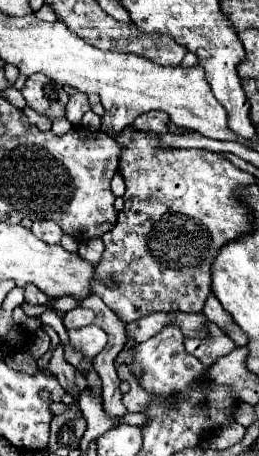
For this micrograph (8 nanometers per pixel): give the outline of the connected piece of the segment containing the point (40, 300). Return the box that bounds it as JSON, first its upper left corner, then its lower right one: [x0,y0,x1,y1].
[25,285,47,305]

